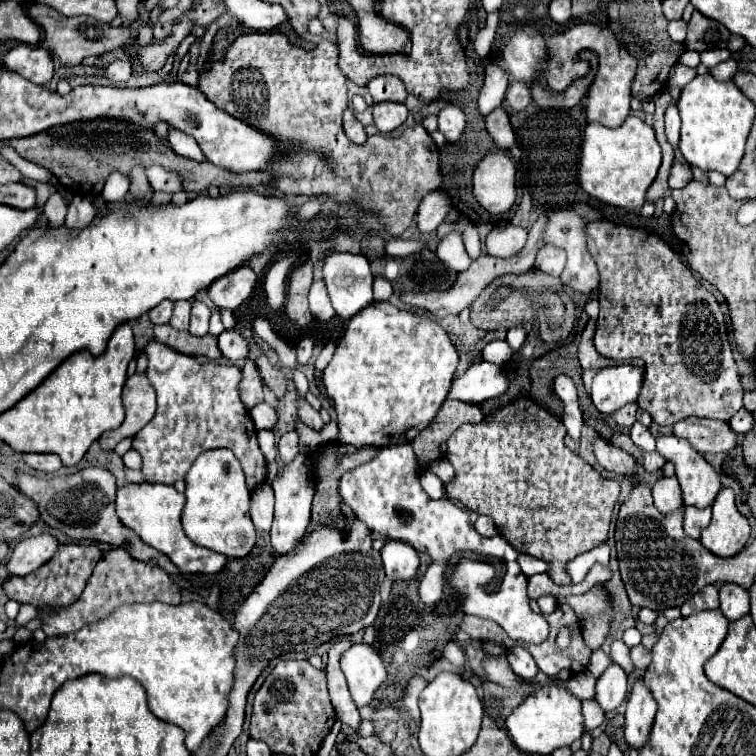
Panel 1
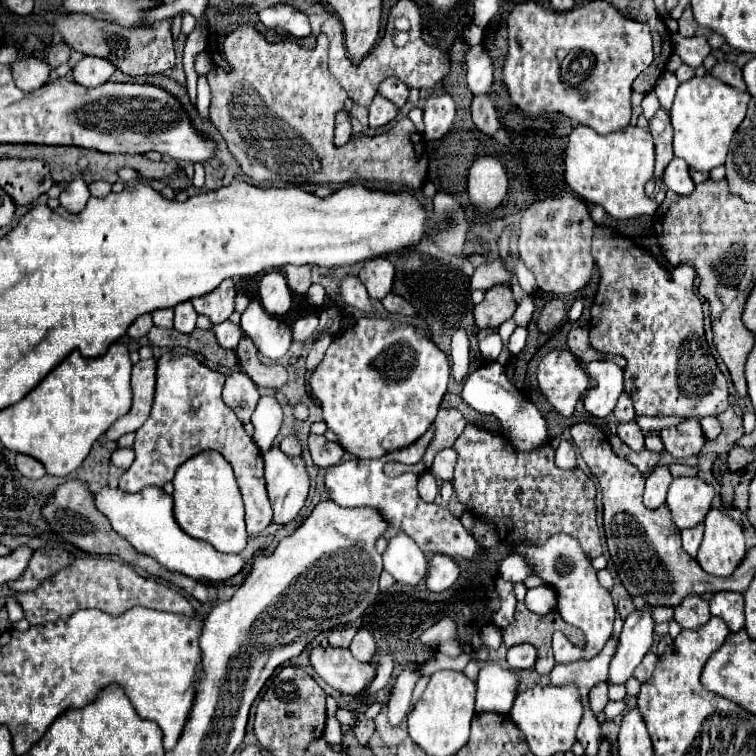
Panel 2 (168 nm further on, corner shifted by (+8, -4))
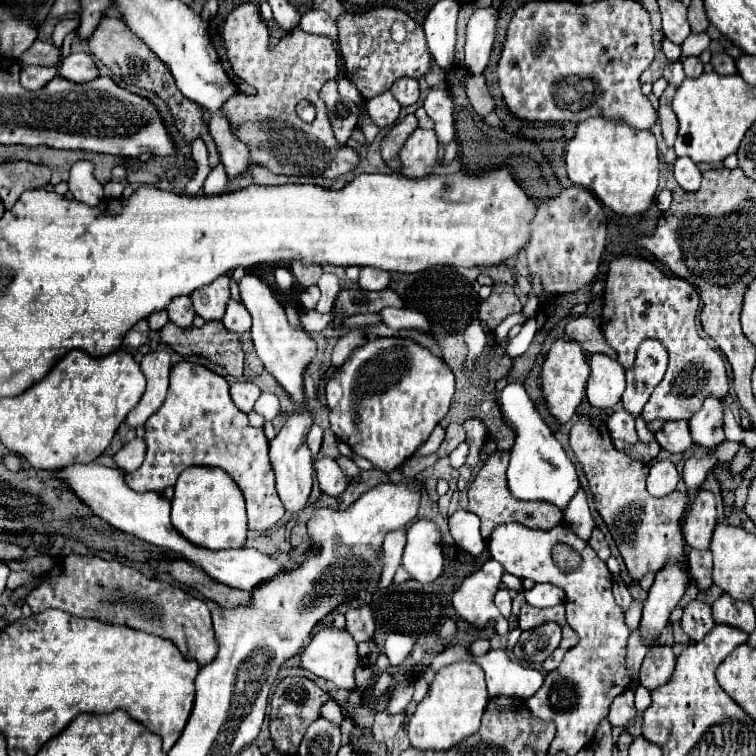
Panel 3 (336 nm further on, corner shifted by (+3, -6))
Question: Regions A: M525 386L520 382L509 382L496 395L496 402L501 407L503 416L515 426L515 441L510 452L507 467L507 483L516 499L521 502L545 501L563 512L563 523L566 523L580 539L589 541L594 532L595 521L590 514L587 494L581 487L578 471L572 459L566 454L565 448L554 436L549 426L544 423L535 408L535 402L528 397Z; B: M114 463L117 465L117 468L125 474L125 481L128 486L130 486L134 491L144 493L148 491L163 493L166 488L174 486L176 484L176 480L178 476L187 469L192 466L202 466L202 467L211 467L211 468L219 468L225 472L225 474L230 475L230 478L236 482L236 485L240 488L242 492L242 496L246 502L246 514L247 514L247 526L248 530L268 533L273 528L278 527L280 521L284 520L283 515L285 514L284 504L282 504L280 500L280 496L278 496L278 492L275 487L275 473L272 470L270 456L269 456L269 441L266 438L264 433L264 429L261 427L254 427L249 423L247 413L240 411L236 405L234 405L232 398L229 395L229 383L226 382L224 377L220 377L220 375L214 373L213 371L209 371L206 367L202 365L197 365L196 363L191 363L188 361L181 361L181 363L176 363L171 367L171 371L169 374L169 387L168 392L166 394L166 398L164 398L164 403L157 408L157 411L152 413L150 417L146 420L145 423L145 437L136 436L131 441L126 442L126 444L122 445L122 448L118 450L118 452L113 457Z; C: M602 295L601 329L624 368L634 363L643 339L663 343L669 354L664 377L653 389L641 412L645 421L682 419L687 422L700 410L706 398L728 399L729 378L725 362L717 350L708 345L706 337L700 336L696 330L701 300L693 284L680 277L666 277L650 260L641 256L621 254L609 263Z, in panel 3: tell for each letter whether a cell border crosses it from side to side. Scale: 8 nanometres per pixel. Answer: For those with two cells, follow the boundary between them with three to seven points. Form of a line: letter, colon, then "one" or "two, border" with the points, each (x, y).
A: two, border (581, 488), (569, 501), (566, 510), (563, 512)
B: two, border (145, 437), (146, 450), (141, 465), (125, 474)
C: one

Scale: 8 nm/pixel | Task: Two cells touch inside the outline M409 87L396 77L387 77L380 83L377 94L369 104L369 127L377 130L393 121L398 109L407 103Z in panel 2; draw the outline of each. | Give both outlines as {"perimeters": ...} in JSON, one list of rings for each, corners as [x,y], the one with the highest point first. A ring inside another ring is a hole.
{"perimeters":[[[[387,77],[380,83],[377,94],[393,102],[397,108],[402,108],[409,97],[409,87],[396,77]]],[[[376,94],[375,97],[370,100],[368,109],[368,126],[373,130],[387,125],[387,123],[393,121],[398,115],[397,106],[379,94]]]]}

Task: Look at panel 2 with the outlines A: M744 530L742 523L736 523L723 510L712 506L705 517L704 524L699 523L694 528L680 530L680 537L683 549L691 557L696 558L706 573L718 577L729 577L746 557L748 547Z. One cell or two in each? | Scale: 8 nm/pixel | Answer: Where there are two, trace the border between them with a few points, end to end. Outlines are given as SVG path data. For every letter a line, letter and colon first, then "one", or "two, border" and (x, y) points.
A: two, border (704, 524), (702, 539), (699, 543), (696, 557)

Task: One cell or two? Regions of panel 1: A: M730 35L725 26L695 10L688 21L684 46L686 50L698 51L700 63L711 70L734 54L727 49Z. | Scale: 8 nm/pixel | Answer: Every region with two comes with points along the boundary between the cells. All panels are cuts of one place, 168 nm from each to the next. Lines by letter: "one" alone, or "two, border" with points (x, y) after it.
A: two, border (726, 48), (707, 48), (699, 52)

